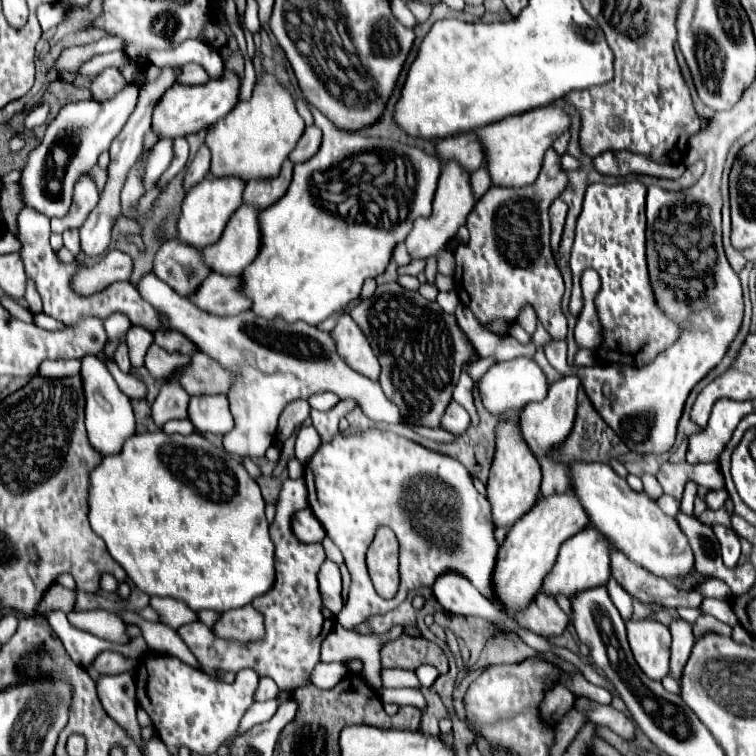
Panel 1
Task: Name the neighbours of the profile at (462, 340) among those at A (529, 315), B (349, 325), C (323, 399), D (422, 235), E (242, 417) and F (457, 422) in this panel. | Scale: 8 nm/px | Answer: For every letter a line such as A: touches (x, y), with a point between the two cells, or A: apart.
A: apart
B: touches (368, 342)
C: apart
D: apart
E: touches (391, 401)
F: touches (444, 412)

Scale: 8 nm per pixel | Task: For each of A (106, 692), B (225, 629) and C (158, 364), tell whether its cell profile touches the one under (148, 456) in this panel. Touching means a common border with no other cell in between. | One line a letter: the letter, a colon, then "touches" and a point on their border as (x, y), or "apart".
A: apart
B: touches (236, 608)
C: apart

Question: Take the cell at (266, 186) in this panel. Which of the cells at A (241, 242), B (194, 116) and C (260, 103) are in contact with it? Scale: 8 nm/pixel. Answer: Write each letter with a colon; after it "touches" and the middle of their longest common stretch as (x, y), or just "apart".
A: touches (251, 206)
B: apart
C: touches (268, 178)

